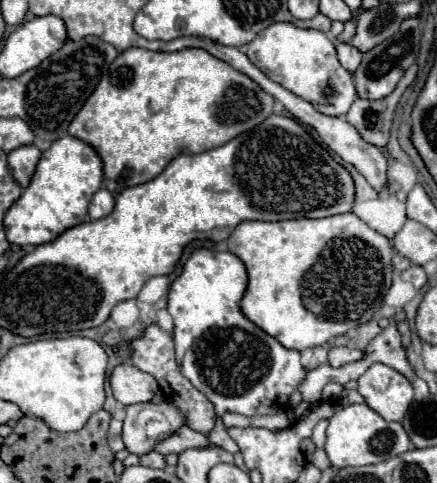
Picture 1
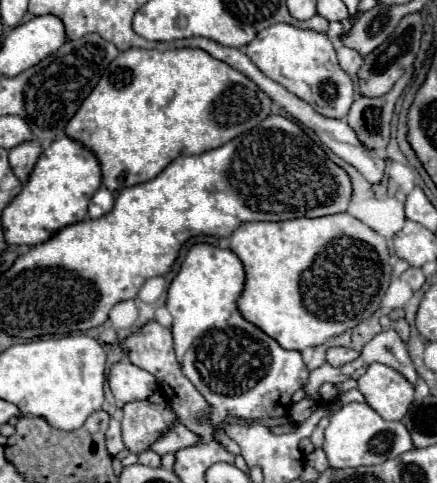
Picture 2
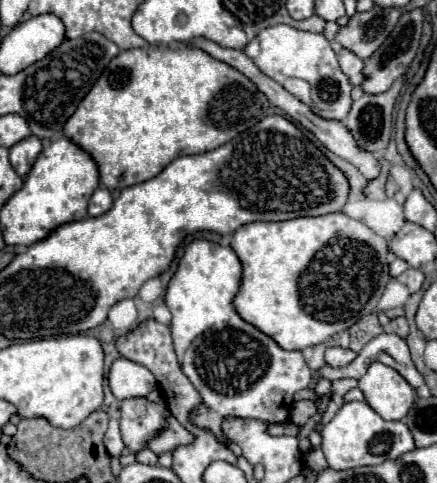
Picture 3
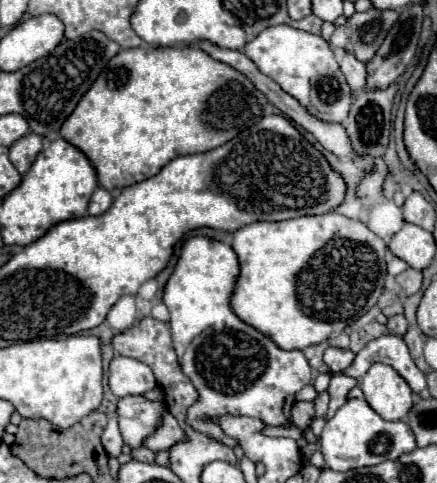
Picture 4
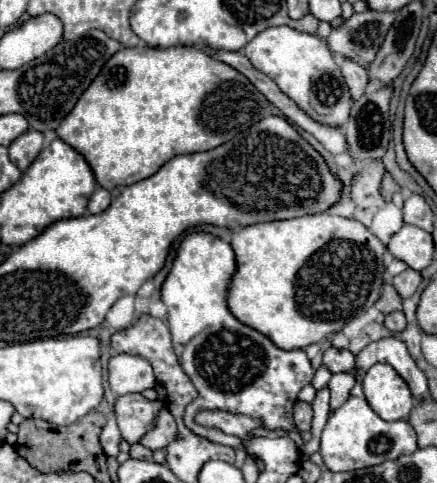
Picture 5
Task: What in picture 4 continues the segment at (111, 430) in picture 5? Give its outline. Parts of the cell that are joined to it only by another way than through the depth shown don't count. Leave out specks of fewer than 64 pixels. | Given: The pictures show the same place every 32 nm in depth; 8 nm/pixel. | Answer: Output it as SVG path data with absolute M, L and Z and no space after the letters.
M110 418L108 420L108 426L106 426L104 434L102 434L102 444L104 444L104 448L106 448L106 452L110 456L120 456L124 442L122 442L122 436L120 436L120 430L118 430L118 420L116 418Z

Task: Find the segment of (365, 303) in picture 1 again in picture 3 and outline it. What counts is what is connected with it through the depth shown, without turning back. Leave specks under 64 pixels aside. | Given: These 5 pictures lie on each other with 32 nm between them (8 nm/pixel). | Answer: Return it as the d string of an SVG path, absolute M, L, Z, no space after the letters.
M326 214L326 216L318 216L318 218L294 218L294 220L286 220L286 222L252 222L252 224L244 224L240 226L234 234L232 234L232 242L230 242L232 250L236 252L236 256L242 262L244 268L244 276L242 276L242 286L240 292L234 298L234 306L238 310L238 314L252 326L256 326L258 330L262 330L266 336L270 336L278 346L282 346L284 350L304 350L308 346L316 346L326 342L328 338L332 338L334 334L340 334L344 330L348 330L350 326L354 326L360 318L372 314L378 306L378 300L382 298L386 284L390 280L388 274L388 244L382 236L378 236L376 232L372 232L366 224L362 224L360 220L354 220L346 214Z

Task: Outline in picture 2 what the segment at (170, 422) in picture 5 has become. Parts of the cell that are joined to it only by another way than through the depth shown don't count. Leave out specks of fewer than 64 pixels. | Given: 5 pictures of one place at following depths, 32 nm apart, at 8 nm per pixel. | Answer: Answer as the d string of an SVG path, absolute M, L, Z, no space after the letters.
M176 424L166 436L162 436L160 440L156 440L152 444L152 450L160 456L168 454L168 452L178 452L180 448L188 448L188 446L194 446L200 442L200 436L190 432L186 426L182 424Z

